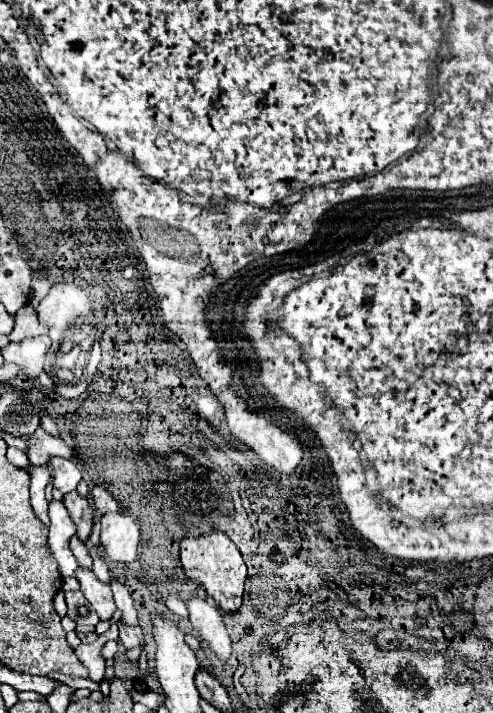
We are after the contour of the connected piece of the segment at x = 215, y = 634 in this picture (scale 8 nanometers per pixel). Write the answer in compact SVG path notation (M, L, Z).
M192 596L188 600L188 612L190 612L190 622L194 630L200 632L200 636L206 640L210 650L220 658L228 660L230 658L230 638L226 624L222 622L222 612L216 608L216 602L210 596Z

